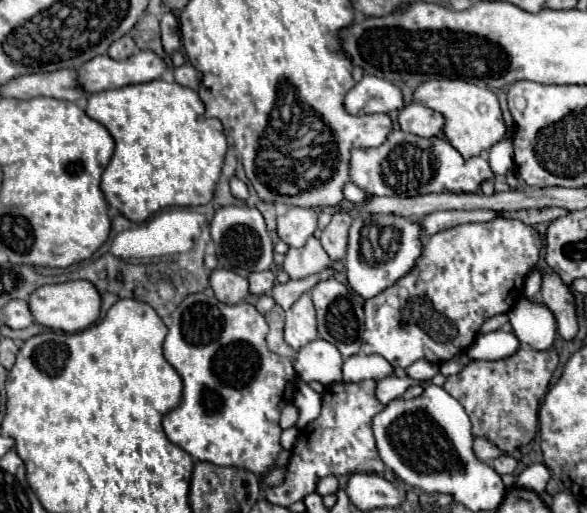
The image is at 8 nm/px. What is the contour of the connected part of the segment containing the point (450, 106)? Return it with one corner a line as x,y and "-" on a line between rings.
432,79
422,83
416,89
414,97
416,101
424,103
434,111
440,111
446,117
444,135
452,143
452,147
460,151
464,159
488,151
494,143
504,139
506,135
506,125
504,125
498,97
490,89
482,89
462,79

